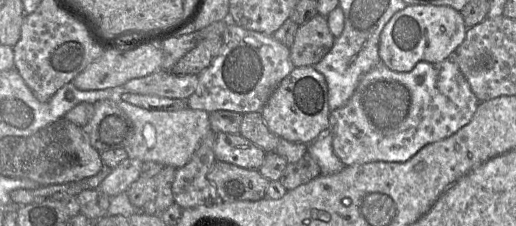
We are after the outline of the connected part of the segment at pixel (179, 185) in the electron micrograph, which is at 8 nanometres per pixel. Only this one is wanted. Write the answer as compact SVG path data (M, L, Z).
M210 131L193 154L190 161L176 170L172 192L174 202L176 202L182 209L196 206L213 206L222 202L216 187L207 179L208 172L216 162L214 153L215 137L216 133Z

